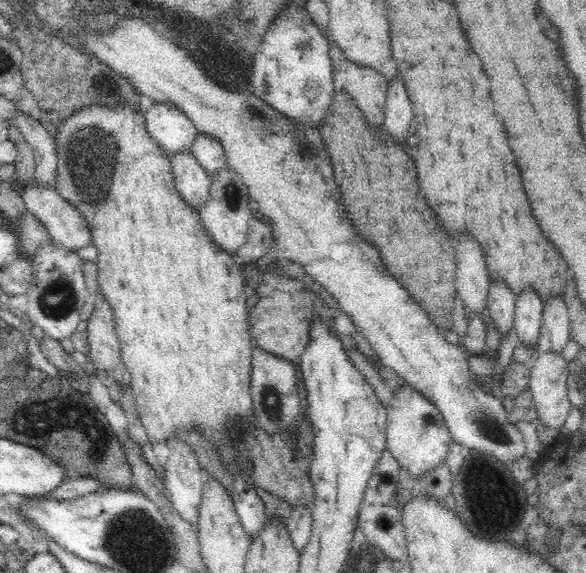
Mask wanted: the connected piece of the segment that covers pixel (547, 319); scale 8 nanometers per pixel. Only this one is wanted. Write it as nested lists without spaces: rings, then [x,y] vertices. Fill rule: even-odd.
[[[563,294],[549,296],[544,301],[542,310],[537,351],[539,353],[553,351],[561,354],[570,331],[565,296]]]

